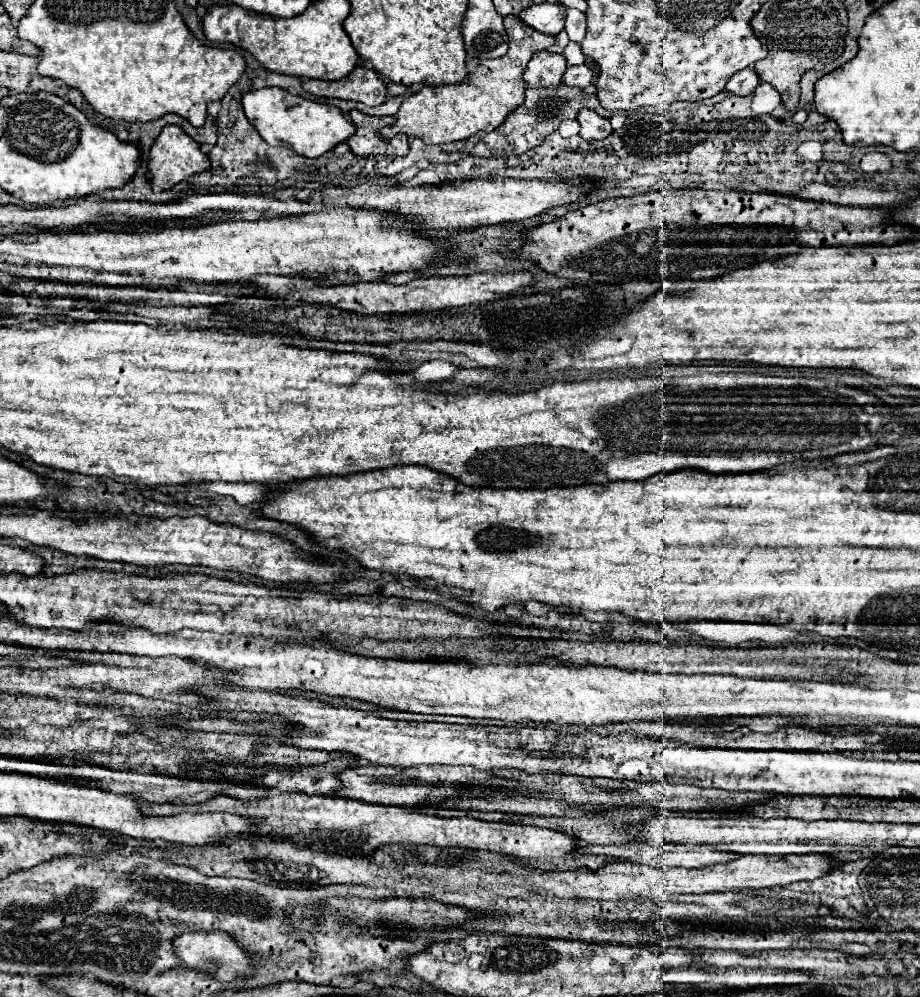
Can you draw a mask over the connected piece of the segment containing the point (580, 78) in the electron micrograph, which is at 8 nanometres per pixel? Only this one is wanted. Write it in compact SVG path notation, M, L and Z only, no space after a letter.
M578 65L578 67L568 67L566 73L562 75L562 81L564 85L570 85L570 87L580 87L584 89L586 85L592 83L592 71L586 67L586 65Z

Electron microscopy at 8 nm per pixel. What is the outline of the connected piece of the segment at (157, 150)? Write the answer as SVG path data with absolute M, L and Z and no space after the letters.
M168 125L162 129L160 137L156 139L152 151L150 151L150 163L148 169L152 173L152 189L154 193L160 191L168 191L172 189L176 183L188 179L190 175L202 173L206 169L210 169L210 159L202 153L200 145L196 141L192 141L180 127L176 125Z

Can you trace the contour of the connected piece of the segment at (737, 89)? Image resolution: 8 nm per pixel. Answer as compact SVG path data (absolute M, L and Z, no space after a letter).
M748 67L748 69L742 69L740 73L736 73L736 75L730 79L728 85L726 85L726 89L728 89L730 93L738 95L738 97L746 97L746 95L754 93L754 89L756 89L758 85L760 85L758 73L754 71L754 67Z

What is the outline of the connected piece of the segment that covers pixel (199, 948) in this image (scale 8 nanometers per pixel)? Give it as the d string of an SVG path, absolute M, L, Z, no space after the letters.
M220 931L184 933L176 939L174 951L184 965L192 969L204 969L206 973L212 973L212 977L216 977L218 981L236 981L248 975L248 955L244 953L244 949L240 949L240 945L236 945L236 941L232 941L232 937Z

